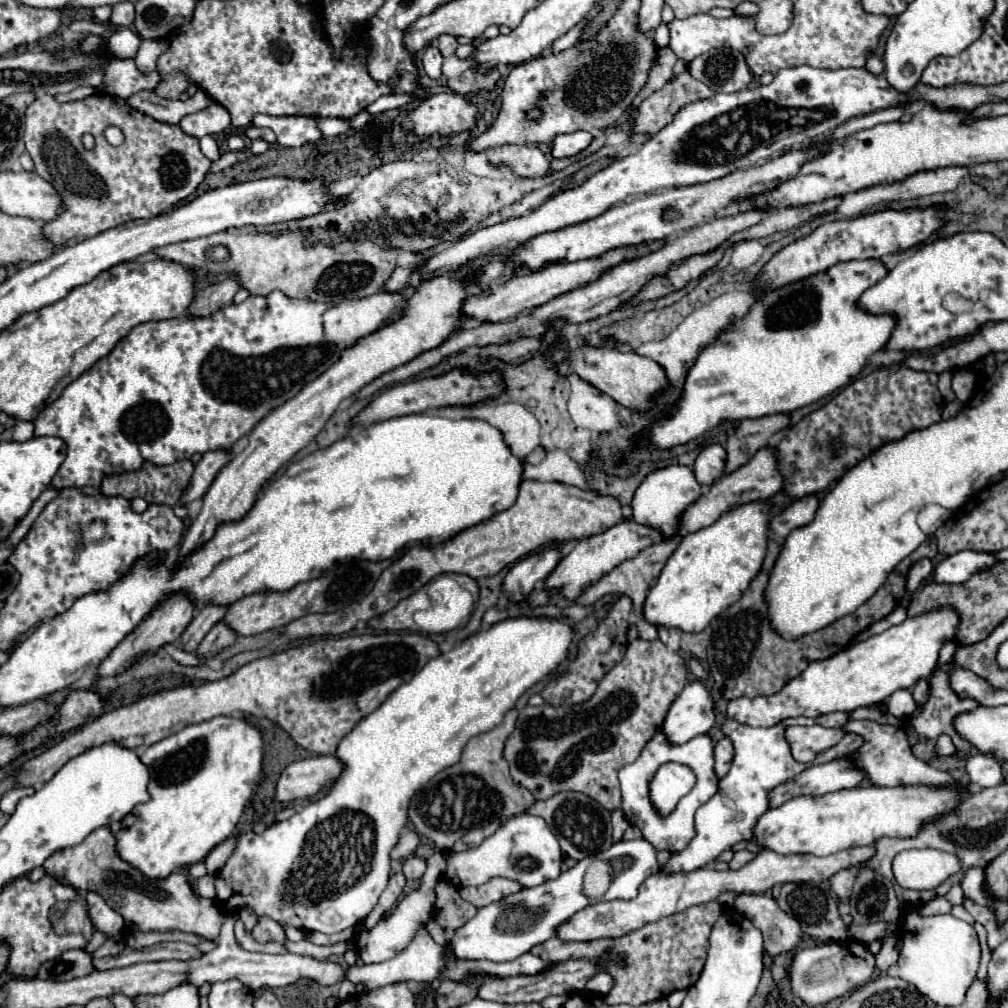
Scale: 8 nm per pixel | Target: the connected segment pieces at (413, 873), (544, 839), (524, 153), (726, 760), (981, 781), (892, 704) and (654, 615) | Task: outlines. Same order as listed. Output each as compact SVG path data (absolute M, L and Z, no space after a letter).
M410 856L404 860L404 866L402 866L402 872L408 880L414 880L414 882L420 882L422 876L424 876L424 870L426 870L426 860L424 858L418 858L418 856Z
M528 812L516 814L506 820L490 838L480 846L468 848L464 852L450 852L446 864L446 878L456 886L480 886L492 878L508 878L520 882L524 888L538 886L546 880L558 878L562 866L562 852L556 836L550 832L548 824L540 816Z
M506 144L488 150L486 154L494 166L504 164L512 168L516 174L520 174L522 178L544 178L554 172L550 168L550 160L534 144L522 144L522 146Z
M722 738L720 742L716 742L714 746L714 770L718 774L718 778L724 778L732 766L732 758L734 758L734 746L730 742L730 738Z
M976 754L966 760L966 772L970 778L970 784L976 784L980 788L990 788L1002 784L1002 768L996 758L988 754Z
M896 690L888 700L886 700L886 710L896 716L896 718L908 718L914 714L918 704L914 702L910 690Z
M750 502L746 506L738 506L730 510L730 514L724 514L712 526L682 538L678 550L668 558L658 580L648 590L642 610L644 620L650 622L652 626L678 628L682 632L702 632L712 618L716 618L722 610L726 610L726 606L734 604L742 596L754 574L758 574L762 566L762 558L766 556L768 520L770 518L762 512L762 502Z

